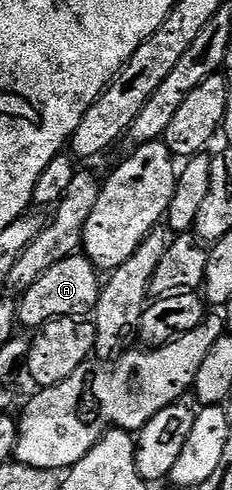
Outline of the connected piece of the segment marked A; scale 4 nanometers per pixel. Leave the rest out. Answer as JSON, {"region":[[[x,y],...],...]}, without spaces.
{"region":[[[77,254],[70,258],[62,258],[30,290],[26,290],[18,300],[18,320],[21,325],[24,324],[31,330],[39,330],[44,324],[49,324],[51,320],[57,320],[63,316],[83,317],[95,309],[100,289],[102,287],[101,273],[90,263],[88,257],[83,254]]]}

